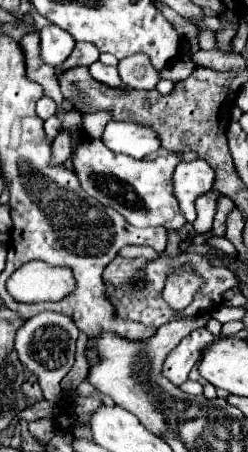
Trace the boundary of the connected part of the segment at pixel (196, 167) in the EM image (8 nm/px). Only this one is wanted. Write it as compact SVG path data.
M204 160L194 162L180 162L172 172L172 192L178 200L182 216L186 216L188 222L196 220L194 200L196 196L212 190L214 182L214 170Z

